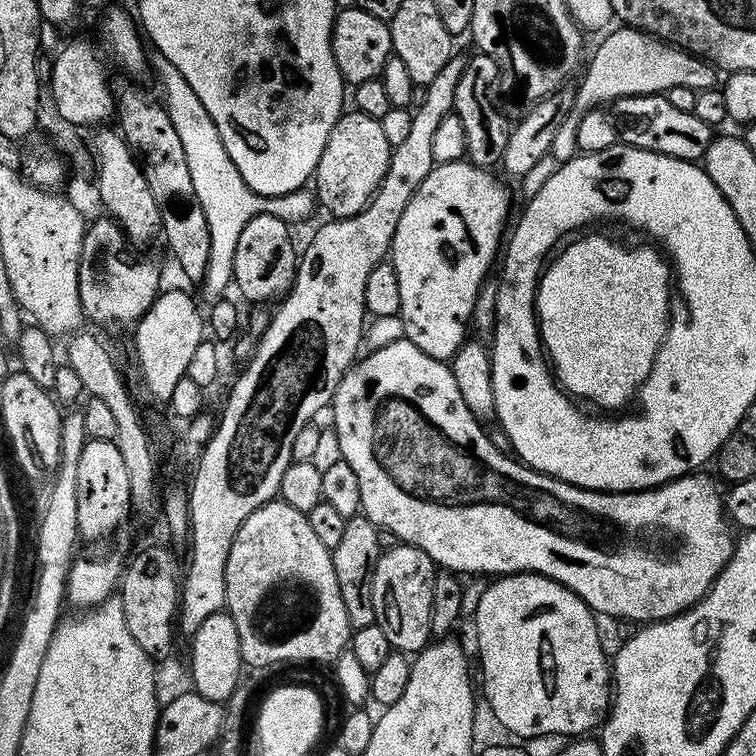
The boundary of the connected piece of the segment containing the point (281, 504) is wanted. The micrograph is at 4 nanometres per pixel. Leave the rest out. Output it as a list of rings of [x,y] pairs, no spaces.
[[[274,499],[269,504],[263,504],[241,524],[241,528],[234,536],[233,546],[226,559],[226,610],[234,618],[234,626],[238,626],[238,642],[242,650],[245,665],[253,664],[256,668],[264,668],[267,664],[280,664],[283,660],[328,660],[335,661],[341,652],[350,644],[350,629],[346,618],[346,605],[342,603],[342,590],[338,590],[338,578],[334,578],[334,562],[329,548],[322,546],[322,542],[310,526],[307,515],[299,512],[282,499]]]

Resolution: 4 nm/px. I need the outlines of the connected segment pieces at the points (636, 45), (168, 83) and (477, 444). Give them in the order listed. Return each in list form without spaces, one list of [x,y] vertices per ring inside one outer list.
[[[616,27],[603,37],[605,40],[597,46],[596,53],[592,57],[591,55],[587,57],[586,67],[583,69],[584,77],[582,77],[582,72],[579,77],[580,85],[574,88],[572,111],[564,117],[564,121],[554,133],[550,154],[558,162],[570,160],[577,155],[578,122],[592,108],[611,105],[612,101],[620,100],[624,96],[664,94],[669,88],[699,90],[717,87],[717,69],[707,60],[694,56],[683,48],[677,48],[675,44],[670,44],[667,40],[659,40],[657,36],[652,36],[649,32],[641,32],[638,28]]]
[[[156,54],[153,57],[150,68],[156,71],[156,80],[164,95],[162,103],[182,142],[186,166],[190,170],[190,182],[194,182],[194,194],[198,194],[202,214],[206,214],[206,230],[210,230],[210,262],[206,266],[202,287],[206,301],[213,302],[221,299],[227,293],[224,291],[230,288],[234,246],[238,246],[238,234],[242,234],[242,226],[246,226],[250,218],[258,214],[274,214],[274,218],[289,222],[304,220],[312,211],[317,211],[318,201],[307,187],[281,196],[263,196],[250,190],[242,174],[238,174],[238,166],[230,162],[230,154],[226,154],[226,146],[222,146],[222,138],[218,135],[218,126],[214,126],[214,118],[210,118],[210,110],[206,110],[198,94],[190,90],[190,82],[186,82],[186,78],[182,78],[180,71],[164,56]]]
[[[407,338],[395,340],[381,348],[373,348],[367,354],[369,356],[361,355],[356,363],[345,372],[342,382],[338,386],[338,390],[334,394],[334,398],[330,405],[330,413],[332,412],[332,420],[330,420],[330,424],[331,427],[336,429],[341,457],[346,462],[350,462],[350,466],[354,469],[354,474],[358,478],[358,490],[362,490],[360,506],[363,515],[368,517],[370,523],[376,525],[376,527],[381,530],[387,530],[387,528],[389,528],[389,530],[397,536],[395,538],[397,541],[405,544],[413,544],[416,548],[420,548],[427,556],[429,556],[429,558],[431,558],[432,563],[439,566],[441,569],[455,572],[457,574],[511,574],[513,572],[536,572],[539,576],[548,576],[552,580],[557,580],[560,584],[565,584],[575,596],[580,596],[586,603],[588,603],[588,606],[592,609],[593,613],[601,614],[600,612],[605,612],[608,616],[616,616],[615,618],[623,618],[633,622],[655,622],[658,620],[669,620],[671,616],[676,616],[679,612],[685,612],[686,609],[695,606],[702,597],[708,594],[708,591],[712,589],[713,582],[718,578],[720,571],[728,565],[728,560],[732,556],[734,547],[734,538],[732,540],[732,532],[734,533],[734,528],[726,515],[726,500],[722,495],[722,488],[720,492],[719,486],[716,485],[710,477],[700,476],[704,474],[689,474],[680,476],[677,480],[671,480],[669,484],[662,484],[659,488],[643,488],[641,492],[596,492],[593,488],[579,488],[573,484],[568,484],[564,480],[555,480],[552,476],[546,476],[542,472],[535,472],[535,470],[529,468],[527,464],[521,464],[519,459],[513,458],[509,453],[498,450],[494,446],[489,433],[486,431],[485,425],[477,420],[475,416],[472,416],[470,410],[466,406],[466,402],[462,402],[462,394],[458,391],[458,382],[454,382],[452,369],[445,363],[445,361],[430,358],[430,354],[418,350],[418,346],[414,346],[414,342],[410,342]]]

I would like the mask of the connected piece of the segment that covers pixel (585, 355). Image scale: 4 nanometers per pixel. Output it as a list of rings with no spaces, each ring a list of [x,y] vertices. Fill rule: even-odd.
[[[588,230],[575,238],[569,239],[551,257],[550,263],[545,267],[544,272],[540,276],[540,284],[536,288],[536,322],[540,326],[540,343],[544,346],[546,359],[554,373],[554,379],[560,387],[577,401],[585,402],[584,400],[589,400],[590,403],[597,404],[600,407],[597,409],[620,408],[616,410],[624,410],[627,409],[624,407],[631,400],[633,403],[637,399],[640,389],[647,382],[650,370],[656,361],[656,355],[659,354],[670,331],[668,311],[672,308],[672,296],[674,300],[674,273],[669,261],[666,259],[665,253],[659,247],[653,246],[651,243],[648,243],[649,245],[623,244],[622,241],[615,240],[612,236],[603,236],[600,232],[592,231],[596,230]]]

